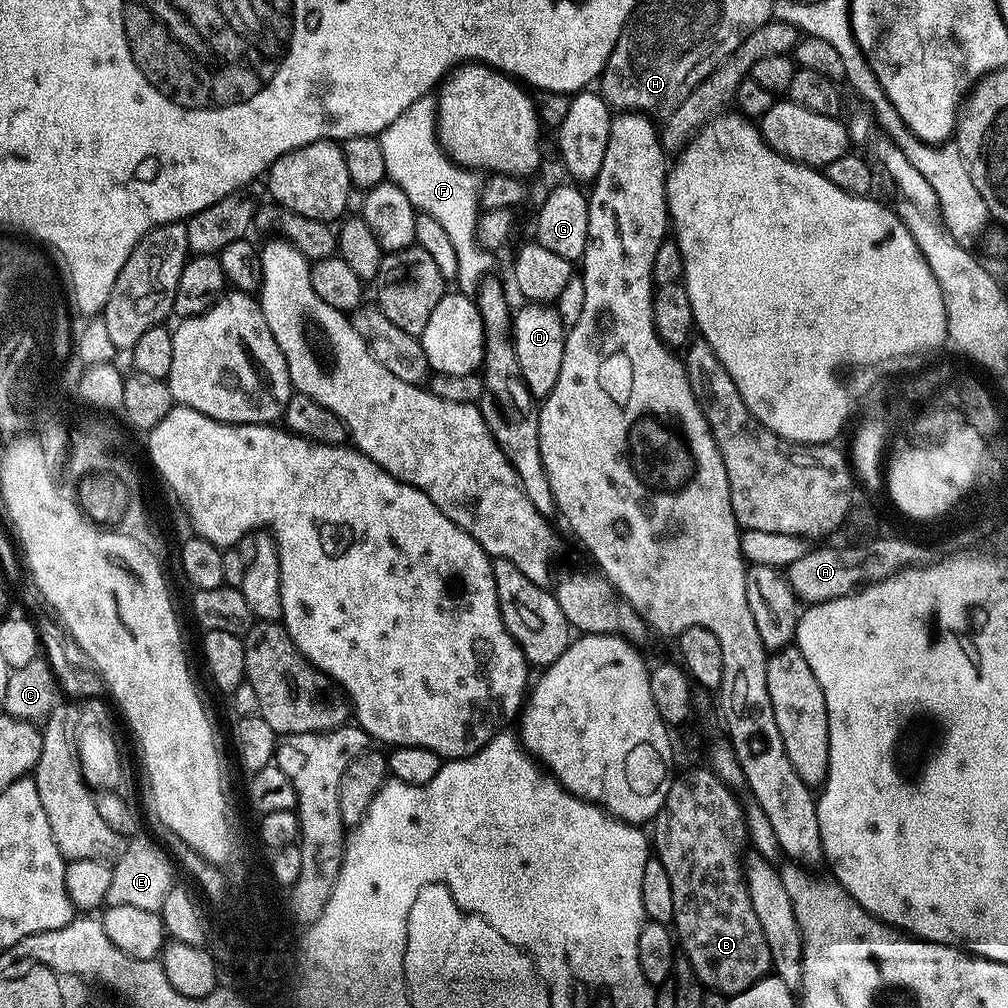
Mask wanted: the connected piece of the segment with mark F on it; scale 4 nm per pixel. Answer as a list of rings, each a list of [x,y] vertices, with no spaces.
[[[429,94],[418,98],[414,106],[406,106],[378,139],[386,161],[386,177],[403,190],[417,213],[434,218],[446,229],[454,254],[458,257],[458,274],[454,284],[465,296],[475,297],[484,279],[493,271],[493,253],[487,252],[478,242],[476,227],[481,214],[481,177],[473,169],[456,164],[444,153],[436,135],[437,97]]]

